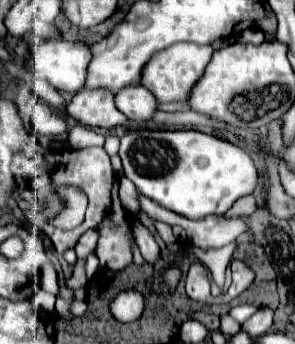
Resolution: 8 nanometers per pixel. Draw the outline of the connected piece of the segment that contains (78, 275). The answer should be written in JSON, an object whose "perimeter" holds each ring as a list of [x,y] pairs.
{"perimeter":[[[86,259],[78,260],[74,266],[72,276],[66,281],[66,287],[72,291],[87,284],[87,277],[85,274]]]}

